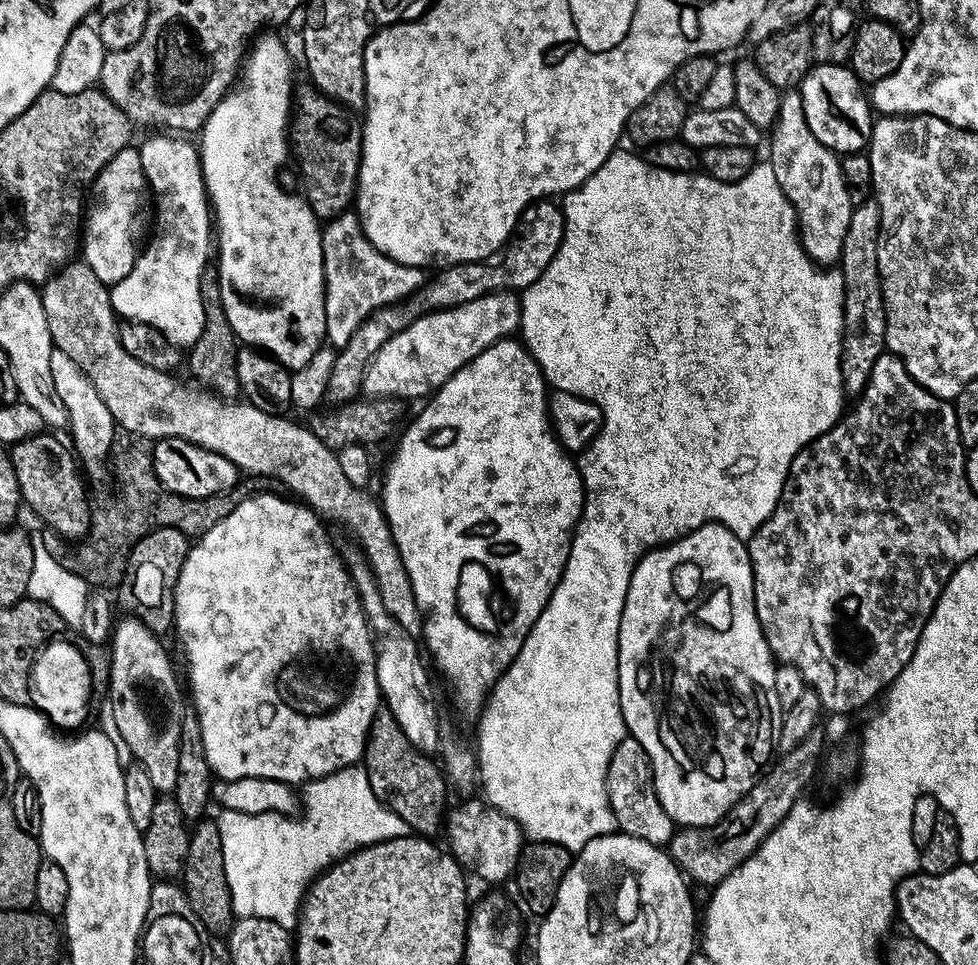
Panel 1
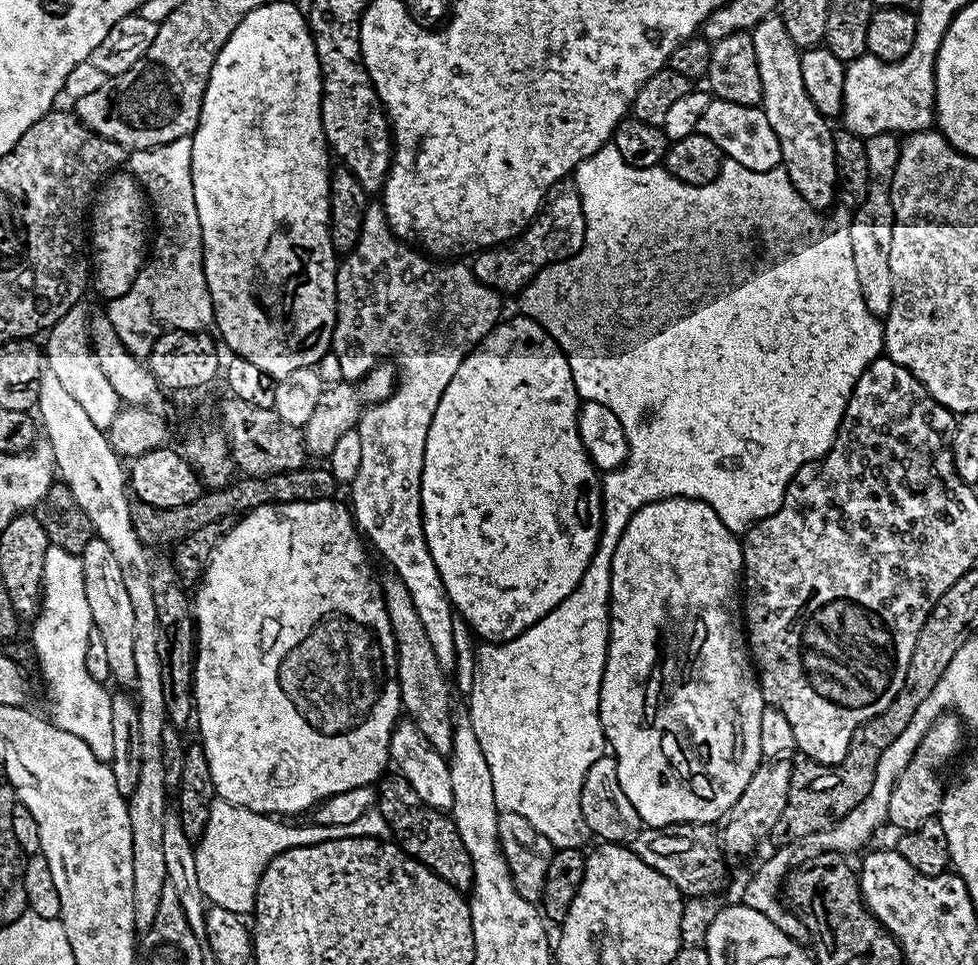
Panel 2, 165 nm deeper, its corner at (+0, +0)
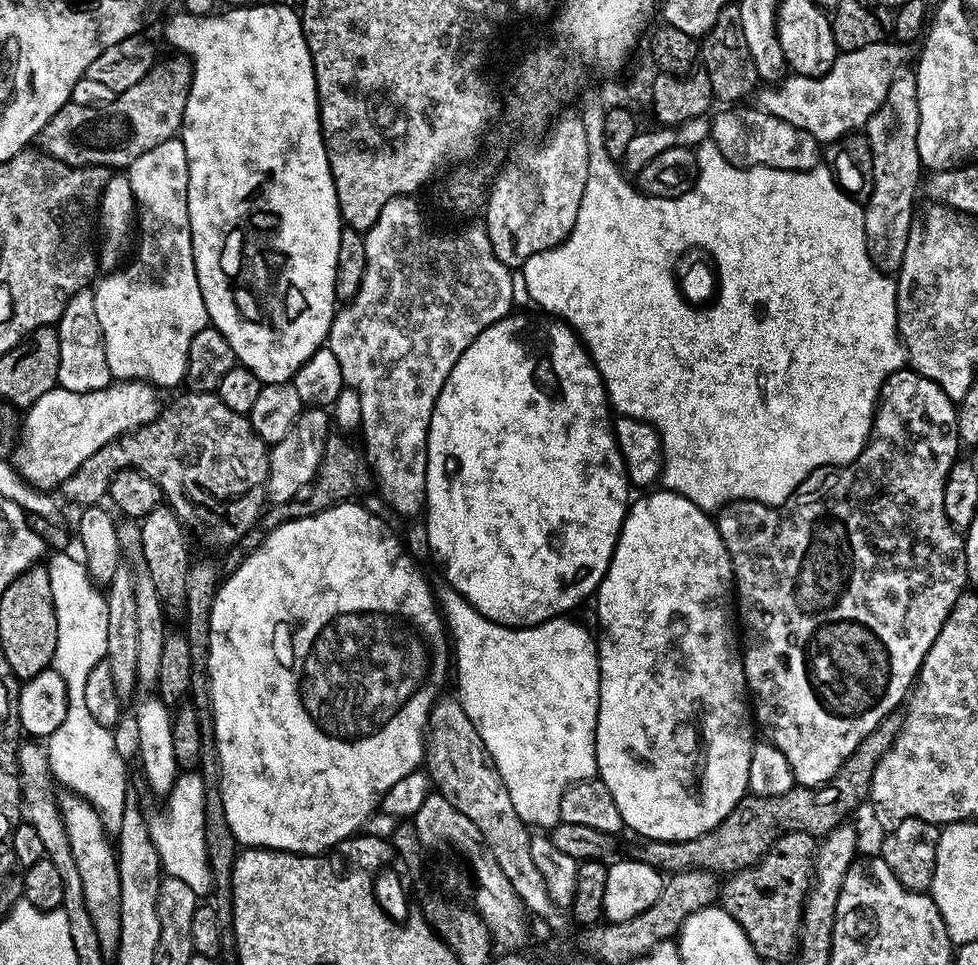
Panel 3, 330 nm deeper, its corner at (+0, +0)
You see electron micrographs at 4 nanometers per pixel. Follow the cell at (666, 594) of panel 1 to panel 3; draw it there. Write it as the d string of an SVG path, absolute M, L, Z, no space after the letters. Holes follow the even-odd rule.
M659 490L659 491L660 491L660 492L652 492L652 491L649 491L649 492L648 492L648 493L647 493L647 494L644 494L644 495L648 495L648 494L649 494L649 496L644 496L644 497L642 497L642 498L641 498L641 500L636 500L636 499L633 499L633 500L632 500L632 501L631 501L631 504L630 504L630 507L629 507L629 510L628 510L628 515L627 515L627 516L625 516L625 518L624 518L624 524L623 524L623 525L622 525L622 527L621 527L621 528L620 528L620 537L619 537L619 538L618 538L618 542L617 542L617 543L616 543L616 549L615 549L615 550L614 550L614 554L613 554L613 555L612 555L612 561L611 561L611 562L610 562L610 566L609 566L609 567L608 567L608 569L607 569L607 570L606 570L606 574L605 574L605 575L604 575L604 577L603 577L603 578L602 578L602 582L601 582L601 583L600 583L600 587L599 587L599 588L597 588L597 589L596 589L596 591L595 591L595 593L594 593L594 601L595 601L595 600L596 600L596 616L597 616L597 618L598 618L598 619L600 619L600 636L599 636L599 632L598 632L598 651L599 651L599 654L600 654L600 705L599 705L599 706L598 706L598 726L597 726L597 727L596 727L596 771L597 771L597 773L598 773L598 778L599 778L599 779L600 779L600 781L602 781L602 782L603 782L603 784L604 784L604 785L605 785L605 786L606 786L606 790L610 790L610 794L611 794L611 795L612 795L612 797L613 797L613 798L614 798L614 806L618 806L618 814L622 814L622 822L623 822L623 823L624 823L624 826L625 826L625 829L628 829L628 830L631 830L631 828L633 828L633 830L634 830L634 831L636 831L636 832L637 832L637 833L636 833L636 834L635 834L635 835L636 835L636 836L637 836L637 837L640 837L640 838L643 838L643 839L645 839L645 840L689 840L689 839L690 839L690 838L698 838L698 837L699 837L699 836L701 836L701 835L702 835L702 834L706 834L706 833L707 833L707 832L709 832L709 831L710 831L710 830L714 830L714 829L715 829L715 828L716 828L716 827L717 827L717 826L718 826L718 822L722 822L722 818L726 818L726 814L730 814L730 810L734 810L734 809L735 809L735 808L736 808L736 805L737 805L737 804L739 804L739 803L741 803L741 801L743 801L743 800L744 800L744 799L745 799L745 796L746 796L746 793L747 793L747 792L748 792L748 775L749 775L749 774L750 774L750 754L751 754L751 753L752 753L752 746L753 746L753 743L754 743L754 737L752 737L752 728L753 728L753 732L754 732L754 712L753 712L753 709L752 709L752 708L751 708L751 707L750 707L750 693L749 693L749 690L748 690L748 679L747 679L747 678L745 678L745 676L744 676L744 658L743 658L743 655L742 655L742 644L741 644L741 641L740 641L740 640L739 640L739 639L738 639L738 632L737 632L737 629L736 629L736 628L735 628L735 627L734 627L734 620L733 620L733 617L732 617L732 620L731 620L731 618L730 618L730 617L728 617L728 612L727 612L727 610L726 610L726 609L724 609L724 607L726 607L726 606L727 606L727 604L728 604L728 600L729 600L729 604L730 604L730 601L731 601L731 600L732 600L732 599L733 599L733 596L734 596L734 577L733 577L733 575L732 575L732 559L730 559L730 558L729 558L729 557L728 557L728 551L727 551L727 550L726 550L726 546L725 546L725 545L724 545L724 543L723 543L723 542L722 542L722 538L721 538L721 537L720 537L720 532L719 532L719 530L718 530L718 529L716 529L716 521L715 521L715 519L713 519L713 517L712 517L712 516L711 516L711 515L709 515L709 513L707 513L707 512L703 512L703 510L702 510L702 509L700 509L700 508L699 508L699 506L698 506L698 505L697 505L697 504L695 504L695 502L693 502L693 500L691 500L691 499L690 499L690 498L686 498L686 497L685 497L685 496L680 496L680 495L678 495L678 493L676 493L676 492L669 492L669 491L667 491L667 490Z

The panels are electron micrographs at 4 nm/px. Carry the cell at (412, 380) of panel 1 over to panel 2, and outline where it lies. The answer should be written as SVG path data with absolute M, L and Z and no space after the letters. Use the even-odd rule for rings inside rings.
M381 362L370 369L368 375L359 381L358 387L352 382L327 385L322 398L318 398L318 403L310 414L310 422L306 422L302 429L307 455L326 458L330 454L330 450L334 450L334 442L338 442L338 438L342 438L342 434L346 434L346 430L355 428L359 424L360 413L364 411L366 402L379 402L386 399L396 388L397 379L397 369L391 363Z

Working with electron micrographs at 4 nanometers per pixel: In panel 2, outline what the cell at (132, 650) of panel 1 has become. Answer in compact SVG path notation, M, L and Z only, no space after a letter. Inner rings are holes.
M92 538L85 543L84 551L79 553L82 562L82 578L86 586L86 602L90 606L94 630L102 634L102 642L106 645L106 655L112 671L111 679L117 680L117 685L132 686L136 682L136 667L134 666L134 610L122 583L122 574L118 561L98 538Z

